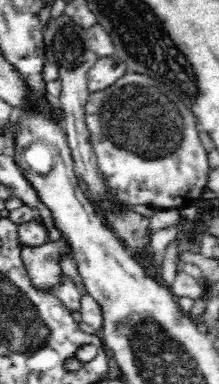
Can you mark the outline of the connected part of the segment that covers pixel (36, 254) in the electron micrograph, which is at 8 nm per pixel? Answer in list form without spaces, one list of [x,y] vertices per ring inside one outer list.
[[[61,239],[55,243],[45,243],[42,246],[25,245],[21,242],[18,243],[18,246],[31,280],[37,286],[52,292],[60,275],[63,274],[58,262],[59,255],[62,253],[71,255],[68,244]]]

